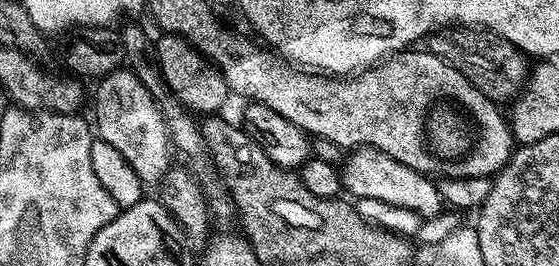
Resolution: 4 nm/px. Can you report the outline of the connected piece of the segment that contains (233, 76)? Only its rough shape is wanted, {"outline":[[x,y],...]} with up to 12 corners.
{"outline":[[222,18],[228,92],[342,149],[482,180],[513,159],[497,103],[428,49],[336,77]]}

